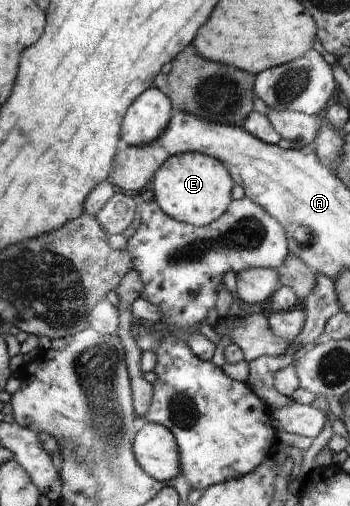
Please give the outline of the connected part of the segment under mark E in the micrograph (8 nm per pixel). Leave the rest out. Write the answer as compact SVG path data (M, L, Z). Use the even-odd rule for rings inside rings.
M185 152L167 159L149 187L153 190L155 201L168 216L192 227L206 228L227 212L232 203L230 194L234 182L231 173L216 157Z

